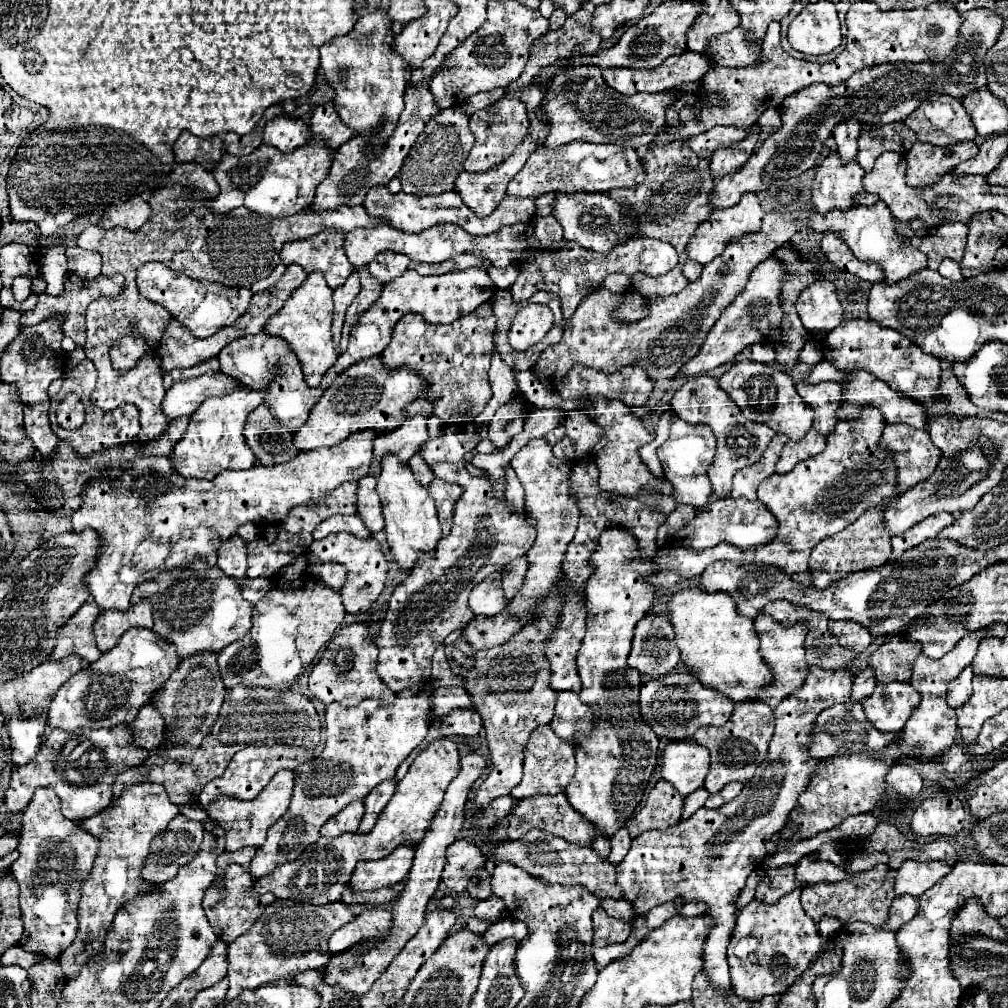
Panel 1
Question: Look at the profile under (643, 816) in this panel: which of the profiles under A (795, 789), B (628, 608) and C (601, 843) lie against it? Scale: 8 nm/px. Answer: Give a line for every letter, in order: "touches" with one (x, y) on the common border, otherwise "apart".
A: touches (657, 829)
B: touches (641, 805)
C: apart

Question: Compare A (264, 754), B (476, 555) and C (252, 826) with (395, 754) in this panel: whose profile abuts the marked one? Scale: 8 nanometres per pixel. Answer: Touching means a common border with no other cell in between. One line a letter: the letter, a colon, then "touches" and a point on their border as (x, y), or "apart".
A: touches (304, 762)
B: touches (411, 686)
C: touches (284, 813)

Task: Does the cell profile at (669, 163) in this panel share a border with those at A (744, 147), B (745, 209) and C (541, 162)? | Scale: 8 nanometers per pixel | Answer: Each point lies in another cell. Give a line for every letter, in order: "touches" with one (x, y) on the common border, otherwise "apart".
A: touches (710, 171)
B: touches (694, 231)
C: touches (635, 184)

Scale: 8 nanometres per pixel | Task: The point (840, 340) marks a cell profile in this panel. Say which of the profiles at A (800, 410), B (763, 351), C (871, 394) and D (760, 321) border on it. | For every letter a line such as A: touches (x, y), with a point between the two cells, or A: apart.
A: apart
B: apart
C: touches (878, 380)
D: apart

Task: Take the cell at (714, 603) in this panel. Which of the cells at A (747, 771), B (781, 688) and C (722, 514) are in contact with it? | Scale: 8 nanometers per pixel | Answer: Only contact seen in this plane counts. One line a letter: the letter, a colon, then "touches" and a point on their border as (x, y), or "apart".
A: touches (746, 701)
B: touches (763, 659)
C: apart

